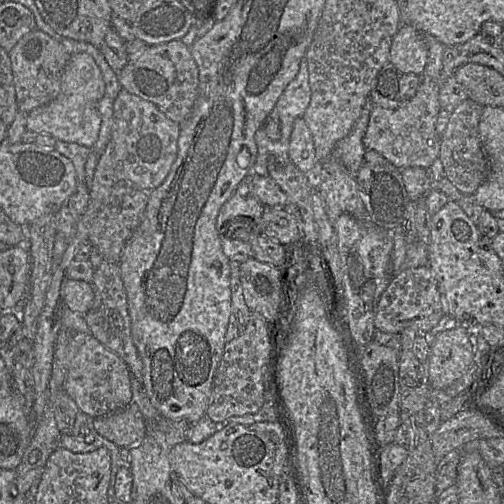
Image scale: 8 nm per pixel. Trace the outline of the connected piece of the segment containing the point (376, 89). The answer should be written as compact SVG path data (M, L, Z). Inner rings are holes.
M387 62L376 75L369 99L373 105L387 109L404 106L416 94L421 77L413 73L403 73Z

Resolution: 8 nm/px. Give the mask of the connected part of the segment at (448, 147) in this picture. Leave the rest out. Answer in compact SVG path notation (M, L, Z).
M467 98L451 113L441 136L440 152L446 177L464 195L473 195L488 175L489 163L479 136L479 122L484 106Z

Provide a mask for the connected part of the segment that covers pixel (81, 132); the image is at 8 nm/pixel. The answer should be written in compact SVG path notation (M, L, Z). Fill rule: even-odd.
M88 53L72 54L63 72L59 94L51 102L27 113L26 128L38 134L48 133L59 141L79 143L93 148L101 127L102 119L98 105L104 93L102 71L94 58Z

